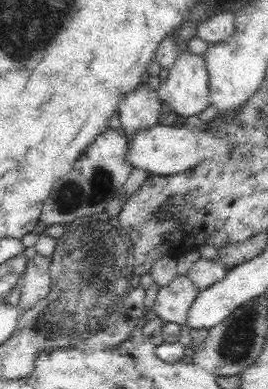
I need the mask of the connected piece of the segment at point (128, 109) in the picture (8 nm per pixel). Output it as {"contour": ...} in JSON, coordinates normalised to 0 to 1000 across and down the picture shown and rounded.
{"contour":[[[519,219],[463,244],[440,272],[455,342],[504,342],[590,319],[604,262],[586,237],[556,221]]]}

